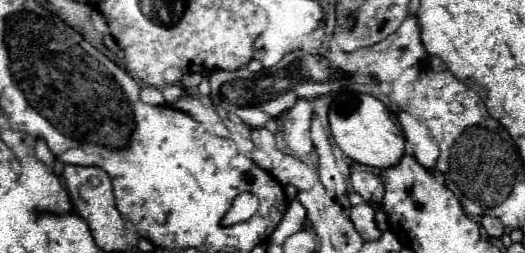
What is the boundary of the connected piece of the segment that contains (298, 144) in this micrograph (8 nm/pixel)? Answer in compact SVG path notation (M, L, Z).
M300 98L284 114L284 140L286 140L288 148L294 152L294 156L298 156L298 158L310 154L310 150L312 150L312 142L308 136L312 114L314 114L312 102L306 98Z

